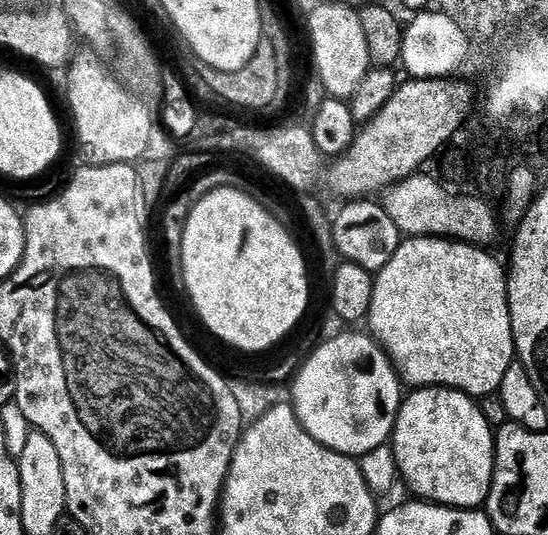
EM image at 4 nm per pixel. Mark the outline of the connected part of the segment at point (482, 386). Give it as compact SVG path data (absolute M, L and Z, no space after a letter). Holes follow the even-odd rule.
M407 237L396 248L396 252L392 256L392 260L388 260L388 264L384 264L384 268L377 271L374 280L374 295L372 296L372 304L370 305L370 313L368 315L369 329L372 332L382 332L378 339L379 342L388 340L387 346L394 348L396 357L393 361L402 360L404 368L406 362L412 364L414 358L414 366L418 364L418 368L430 370L430 376L434 376L432 380L432 388L449 388L452 390L461 390L463 394L469 394L475 400L483 400L489 394L497 395L502 388L502 381L508 372L510 366L515 365L516 351L514 348L514 333L512 332L512 320L510 319L510 296L506 291L507 271L490 255L491 251L486 248L479 248L476 245L467 244L462 241L455 241L443 237ZM442 300L450 300L450 306L442 306L438 302Z

